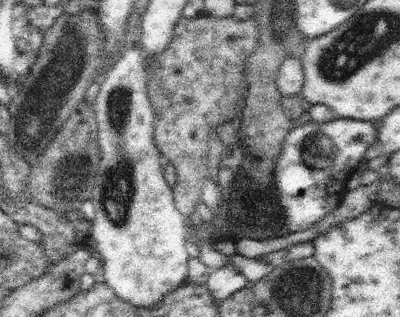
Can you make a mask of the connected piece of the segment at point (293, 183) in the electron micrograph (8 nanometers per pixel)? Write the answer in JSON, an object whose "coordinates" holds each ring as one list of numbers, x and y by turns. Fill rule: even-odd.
{"coordinates":[[317,103,309,109,311,119,304,124,295,124,287,133,282,150,275,167,275,183,277,185,279,204,282,206,284,217,281,226,289,233,304,231,314,227,324,216,334,211,348,191,346,182,350,172,362,163,366,151,377,142,377,124,350,118,340,118,327,105]]}

